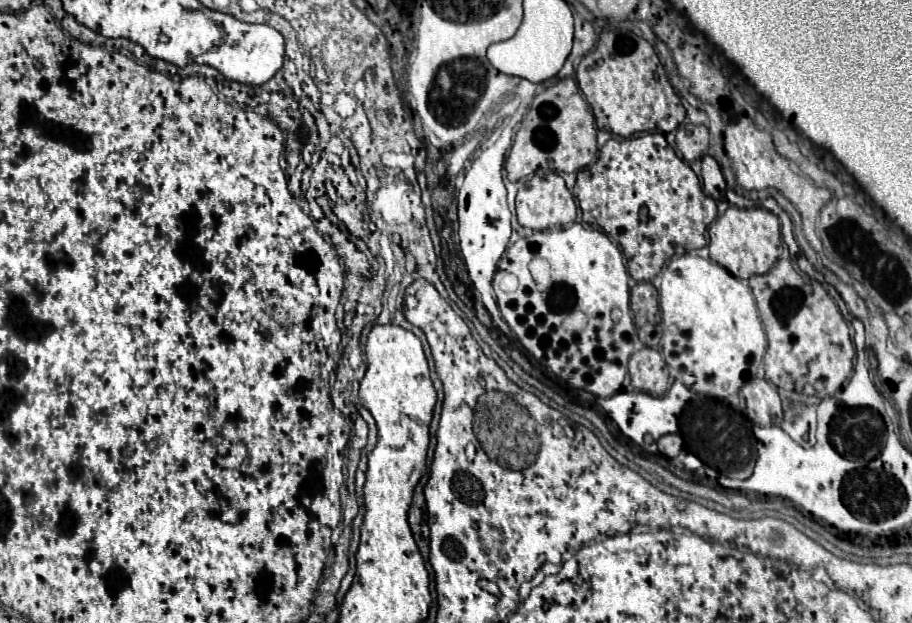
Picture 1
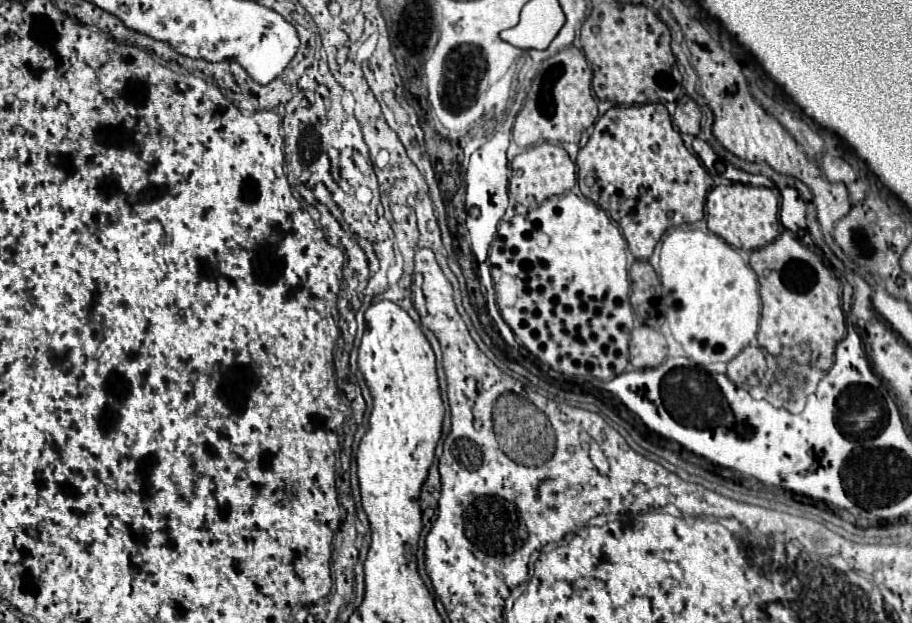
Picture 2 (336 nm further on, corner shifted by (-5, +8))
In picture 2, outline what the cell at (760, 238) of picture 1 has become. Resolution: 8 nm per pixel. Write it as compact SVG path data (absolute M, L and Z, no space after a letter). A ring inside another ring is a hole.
M741 182L715 186L707 194L707 228L735 248L761 248L779 234L779 194L771 188L757 188Z

